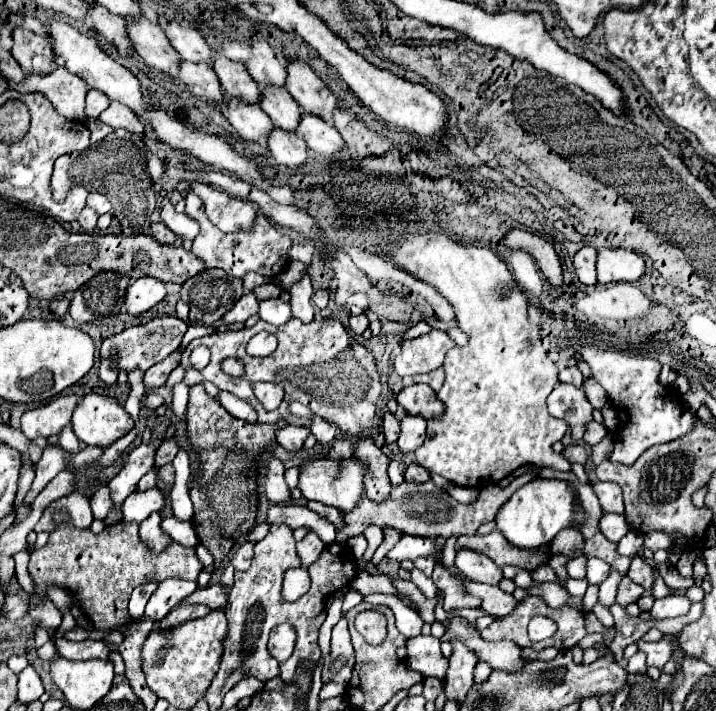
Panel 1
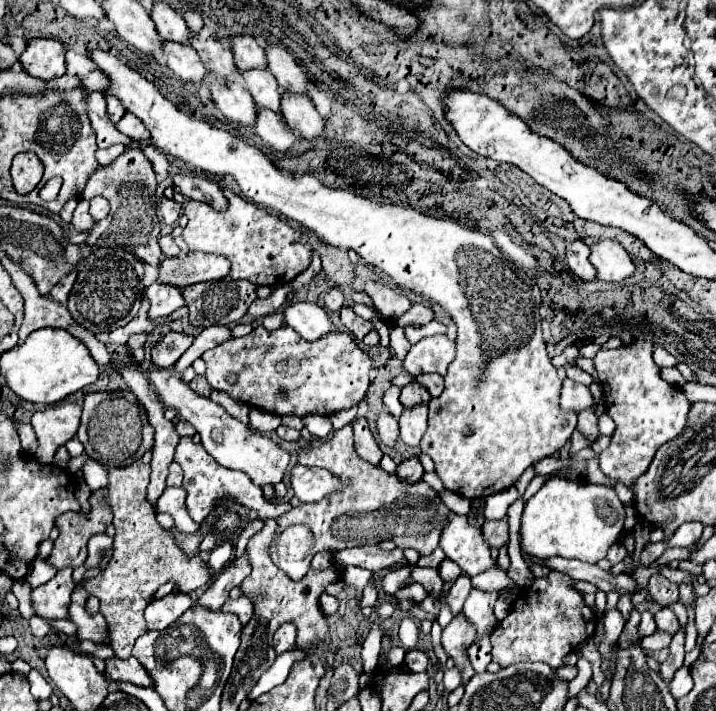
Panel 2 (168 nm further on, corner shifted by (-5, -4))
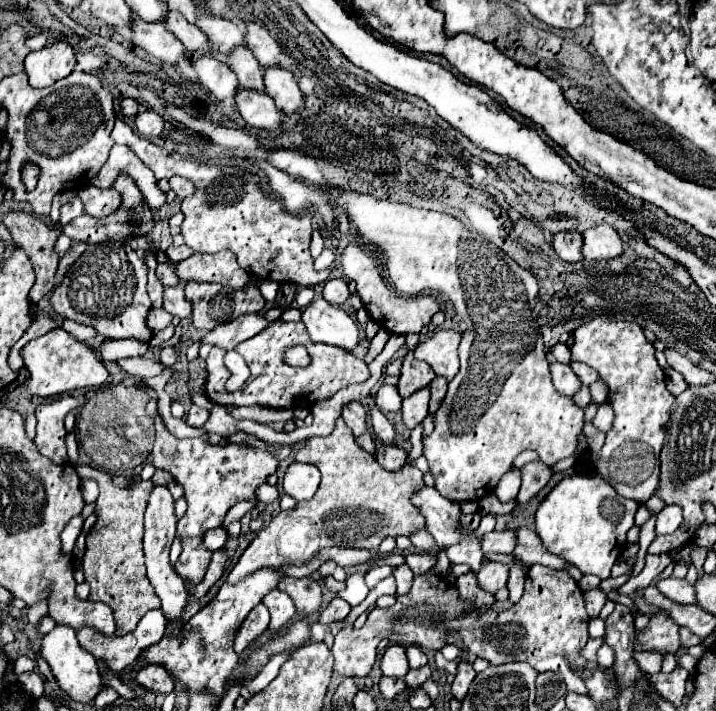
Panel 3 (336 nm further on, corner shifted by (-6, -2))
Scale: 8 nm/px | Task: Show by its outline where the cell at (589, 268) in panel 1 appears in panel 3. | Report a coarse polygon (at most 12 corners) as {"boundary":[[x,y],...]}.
{"boundary":[[577,232],[553,236],[553,248],[565,262],[583,260],[583,236]]}

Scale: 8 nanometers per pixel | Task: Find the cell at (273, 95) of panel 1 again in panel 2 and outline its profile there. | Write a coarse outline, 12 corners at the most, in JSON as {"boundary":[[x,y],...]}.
{"boundary":[[268,70],[242,78],[260,108],[280,112],[280,88]]}

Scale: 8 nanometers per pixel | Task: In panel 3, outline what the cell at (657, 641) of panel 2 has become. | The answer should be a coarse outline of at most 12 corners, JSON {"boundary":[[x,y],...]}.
{"boundary":[[635,651],[633,658],[648,674],[661,671],[663,655]]}

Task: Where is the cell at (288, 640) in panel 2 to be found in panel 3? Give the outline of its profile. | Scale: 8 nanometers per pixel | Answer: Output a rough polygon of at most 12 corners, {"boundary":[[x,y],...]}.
{"boundary":[[281,590],[265,594],[269,632],[281,634],[295,616],[295,604]]}

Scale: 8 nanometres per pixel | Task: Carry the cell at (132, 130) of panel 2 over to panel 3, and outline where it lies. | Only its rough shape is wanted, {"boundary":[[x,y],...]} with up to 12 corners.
{"boundary":[[141,110],[133,128],[143,138],[163,132],[163,118],[155,110]]}

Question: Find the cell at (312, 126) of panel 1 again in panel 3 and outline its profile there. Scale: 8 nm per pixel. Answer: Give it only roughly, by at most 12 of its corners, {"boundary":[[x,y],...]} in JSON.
{"boundary":[[265,68],[265,88],[285,116],[305,110],[291,72]]}

